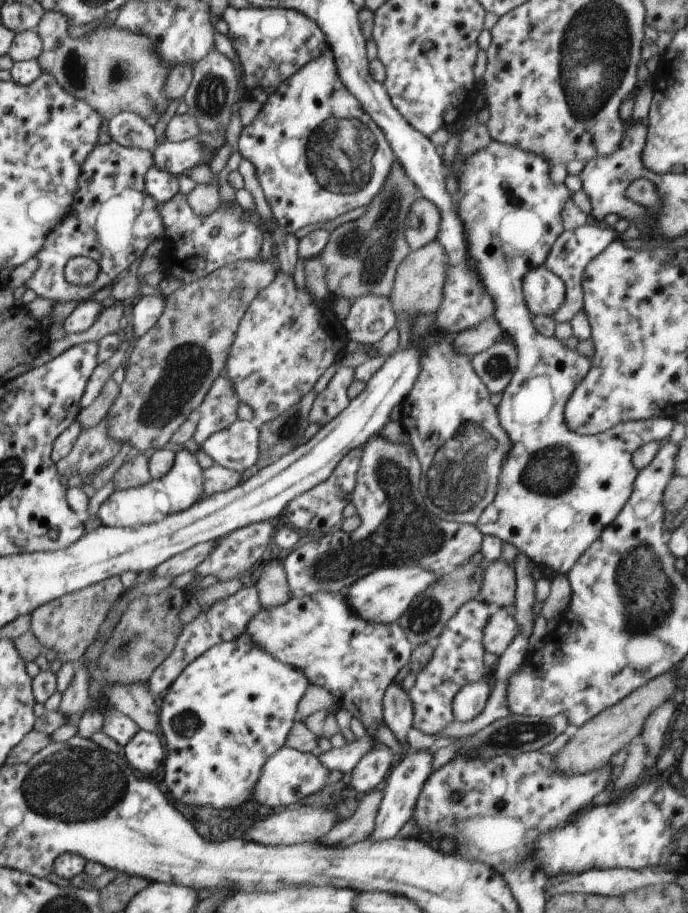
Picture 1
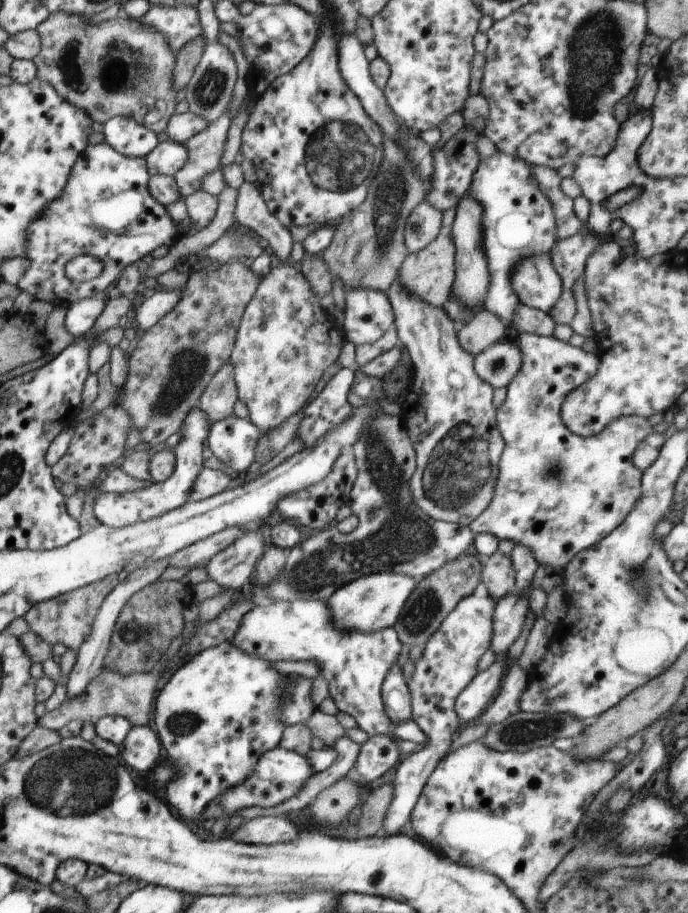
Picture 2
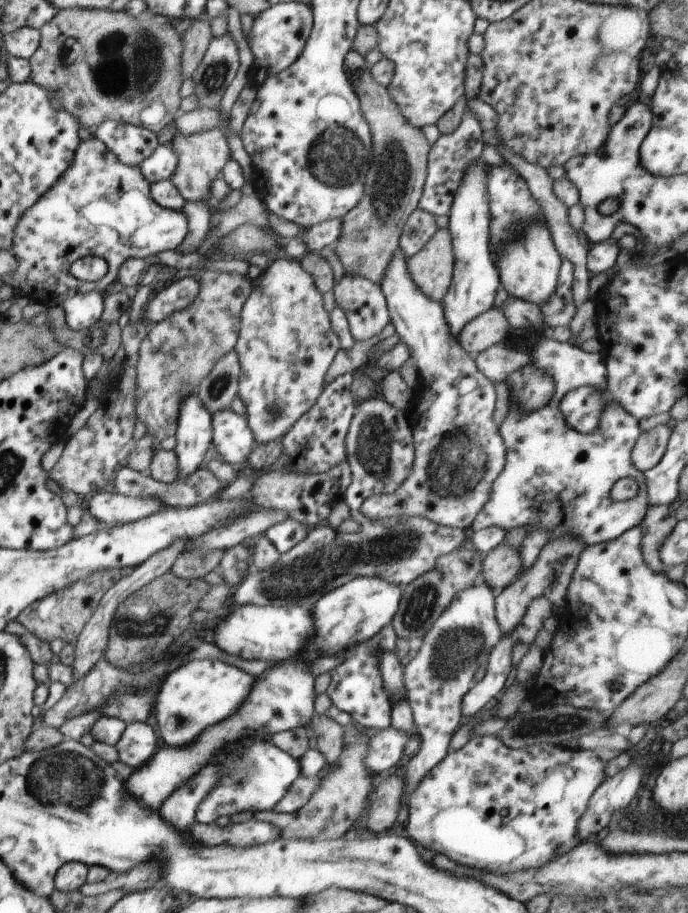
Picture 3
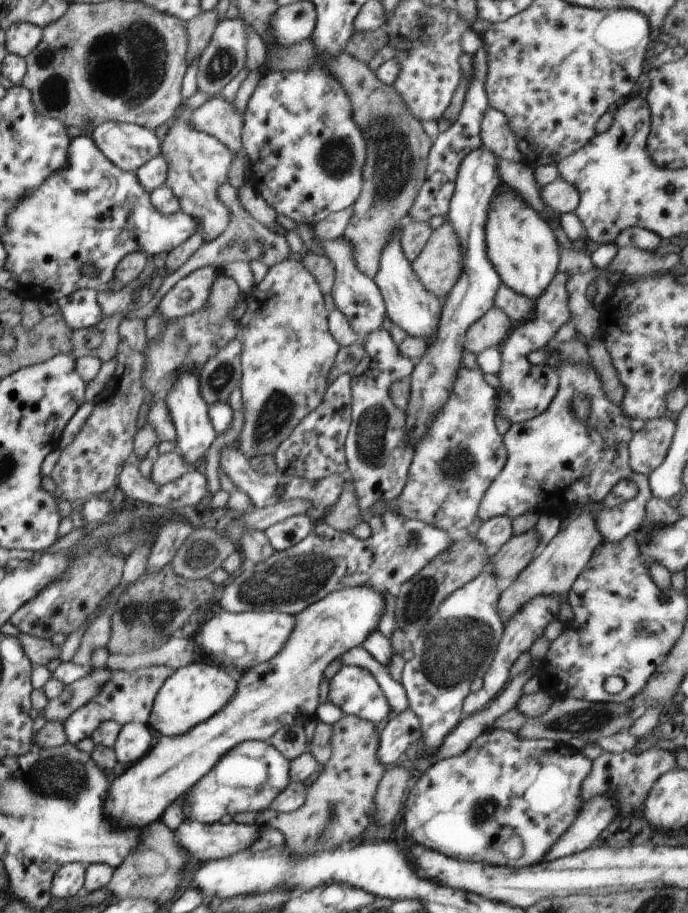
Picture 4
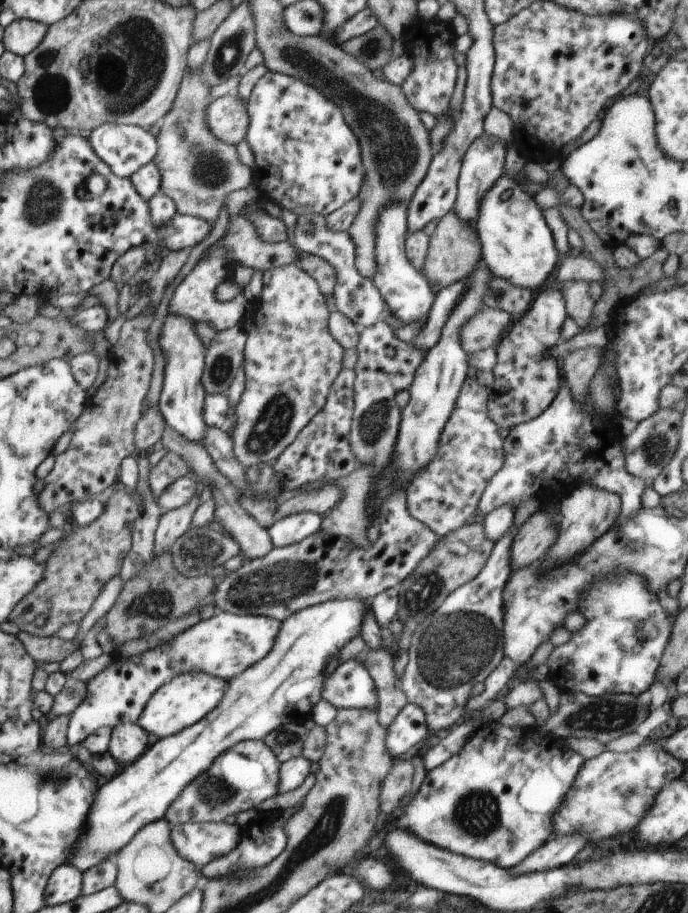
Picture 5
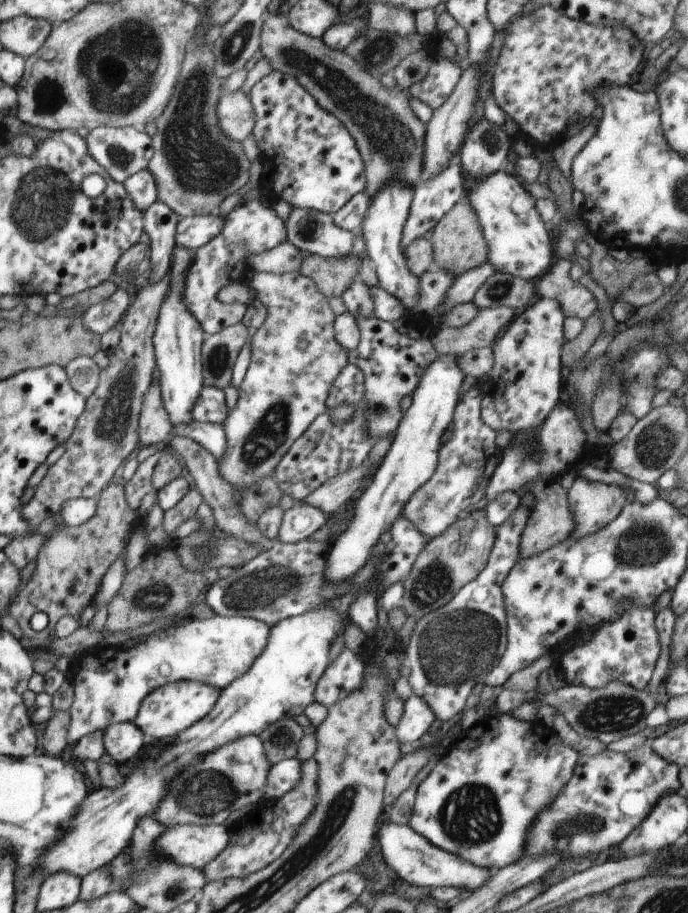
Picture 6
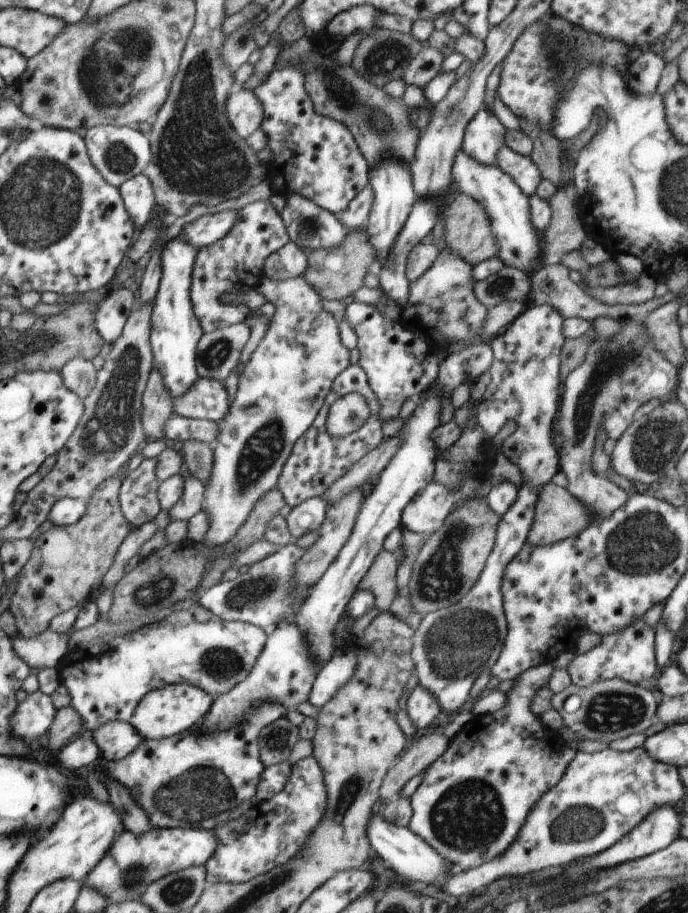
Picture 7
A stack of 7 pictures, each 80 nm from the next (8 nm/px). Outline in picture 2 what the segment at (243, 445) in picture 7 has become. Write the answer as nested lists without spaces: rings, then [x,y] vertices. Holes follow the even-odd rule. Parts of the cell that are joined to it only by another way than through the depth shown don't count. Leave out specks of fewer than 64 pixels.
[[[282,263],[263,276],[241,316],[230,358],[235,368],[238,398],[248,407],[250,422],[261,434],[277,429],[305,408],[326,368],[339,358],[341,345],[341,336],[335,333],[334,320],[320,305],[319,297],[301,269]]]

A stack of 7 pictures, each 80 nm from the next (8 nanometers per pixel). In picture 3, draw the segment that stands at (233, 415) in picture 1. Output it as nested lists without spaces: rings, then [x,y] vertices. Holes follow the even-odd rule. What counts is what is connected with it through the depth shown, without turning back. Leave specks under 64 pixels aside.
[[[236,351],[222,355],[213,369],[200,381],[197,395],[211,412],[230,409],[237,396],[241,366]]]

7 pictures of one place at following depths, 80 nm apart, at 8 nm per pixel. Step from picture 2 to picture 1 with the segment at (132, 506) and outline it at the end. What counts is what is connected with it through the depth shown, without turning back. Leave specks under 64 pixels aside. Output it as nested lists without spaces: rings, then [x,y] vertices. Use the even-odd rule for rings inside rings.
[[[185,445],[177,449],[174,467],[160,479],[152,479],[146,485],[117,490],[100,506],[97,516],[103,525],[110,527],[134,527],[160,522],[168,515],[180,514],[190,509],[204,497],[203,469],[197,462],[195,447]]]

